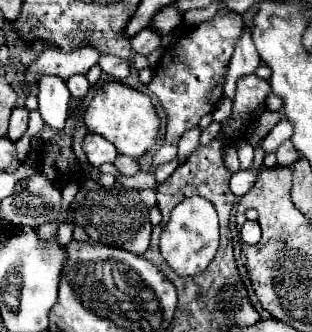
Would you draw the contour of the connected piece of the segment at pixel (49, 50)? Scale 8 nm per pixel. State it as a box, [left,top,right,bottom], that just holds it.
[24,42,98,86]

